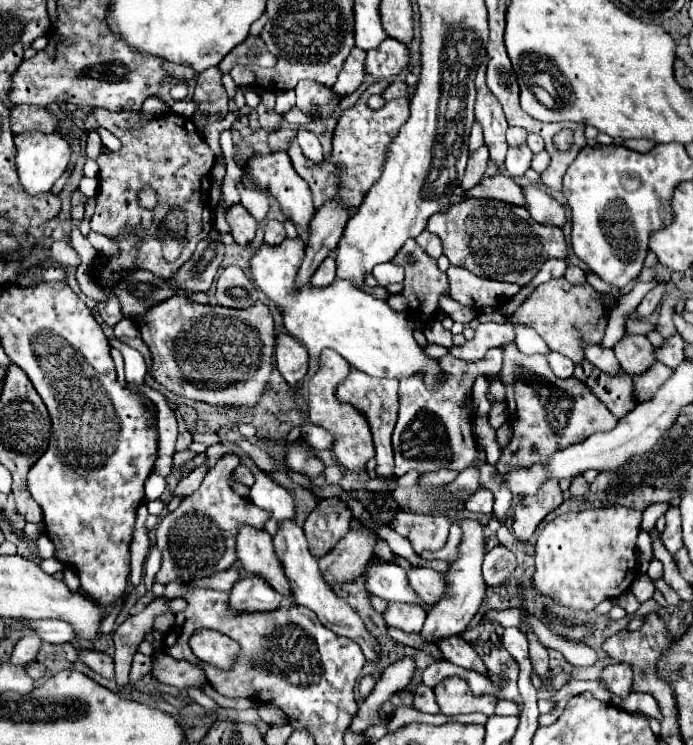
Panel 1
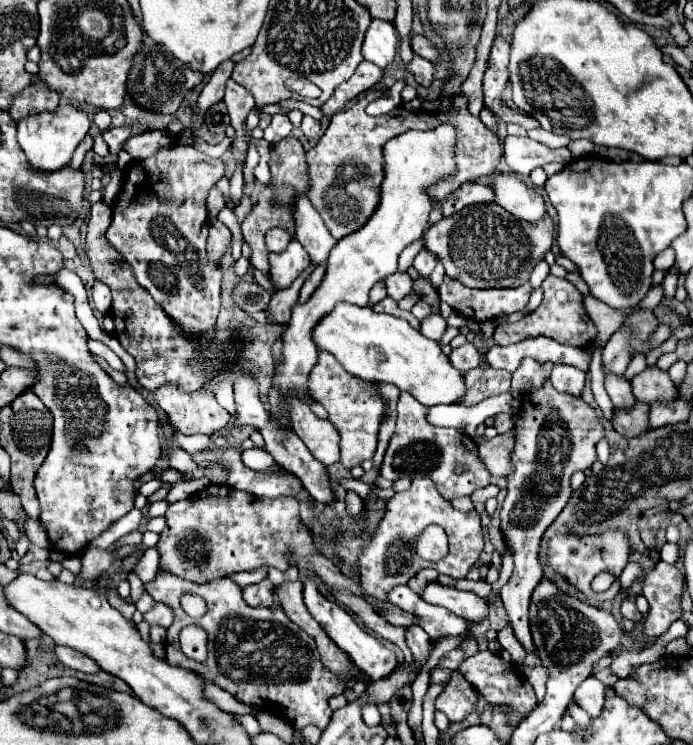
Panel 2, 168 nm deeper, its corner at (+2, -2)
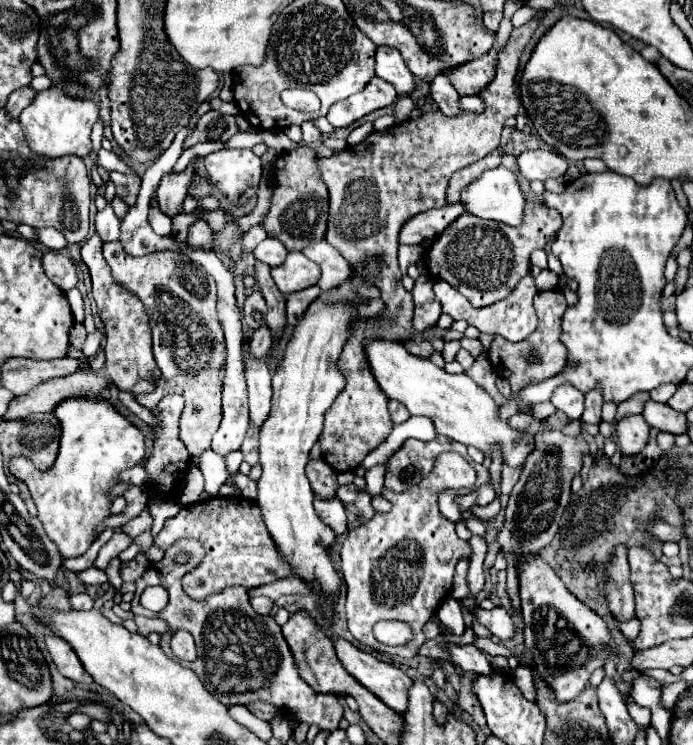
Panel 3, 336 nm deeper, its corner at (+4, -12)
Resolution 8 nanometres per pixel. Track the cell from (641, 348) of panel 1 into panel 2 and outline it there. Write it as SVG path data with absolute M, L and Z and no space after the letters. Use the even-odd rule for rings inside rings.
M647 368L645 372L641 372L639 376L635 376L631 380L631 388L633 394L639 402L643 404L651 404L651 402L673 402L677 396L677 388L671 382L669 374L655 368Z

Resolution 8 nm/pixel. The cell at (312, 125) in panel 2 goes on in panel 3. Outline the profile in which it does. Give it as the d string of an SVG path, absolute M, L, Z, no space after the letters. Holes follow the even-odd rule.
M303 122L301 128L303 128L303 140L305 140L305 144L313 146L313 144L317 144L321 140L321 132L311 122Z

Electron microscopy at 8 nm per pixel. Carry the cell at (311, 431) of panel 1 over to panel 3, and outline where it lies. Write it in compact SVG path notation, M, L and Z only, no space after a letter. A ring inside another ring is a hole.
M309 458L307 462L307 478L311 482L311 488L317 496L329 498L335 496L339 484L337 484L337 472L323 460L323 458Z

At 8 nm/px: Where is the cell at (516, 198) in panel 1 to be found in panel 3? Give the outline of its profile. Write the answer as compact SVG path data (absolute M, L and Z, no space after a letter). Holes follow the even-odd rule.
M463 202L445 204L441 208L421 212L405 224L405 228L401 230L399 242L401 244L421 244L423 240L433 240L433 238L437 238L437 234L441 234L461 214L465 214Z

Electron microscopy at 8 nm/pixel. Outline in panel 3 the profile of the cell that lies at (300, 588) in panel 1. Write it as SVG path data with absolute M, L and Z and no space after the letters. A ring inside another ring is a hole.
M331 634L331 640L333 640L333 646L335 646L337 658L349 670L351 676L355 676L369 692L379 696L379 700L383 700L395 712L405 712L407 710L407 690L411 688L411 682L413 682L409 676L405 676L395 664L387 664L387 662L377 660L373 654L355 648L351 642L347 642L345 638L341 638L337 634Z

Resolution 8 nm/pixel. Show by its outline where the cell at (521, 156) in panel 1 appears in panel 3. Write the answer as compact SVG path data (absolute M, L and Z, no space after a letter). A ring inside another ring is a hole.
M525 150L517 156L519 172L527 180L547 180L559 178L567 172L567 160L553 150Z

